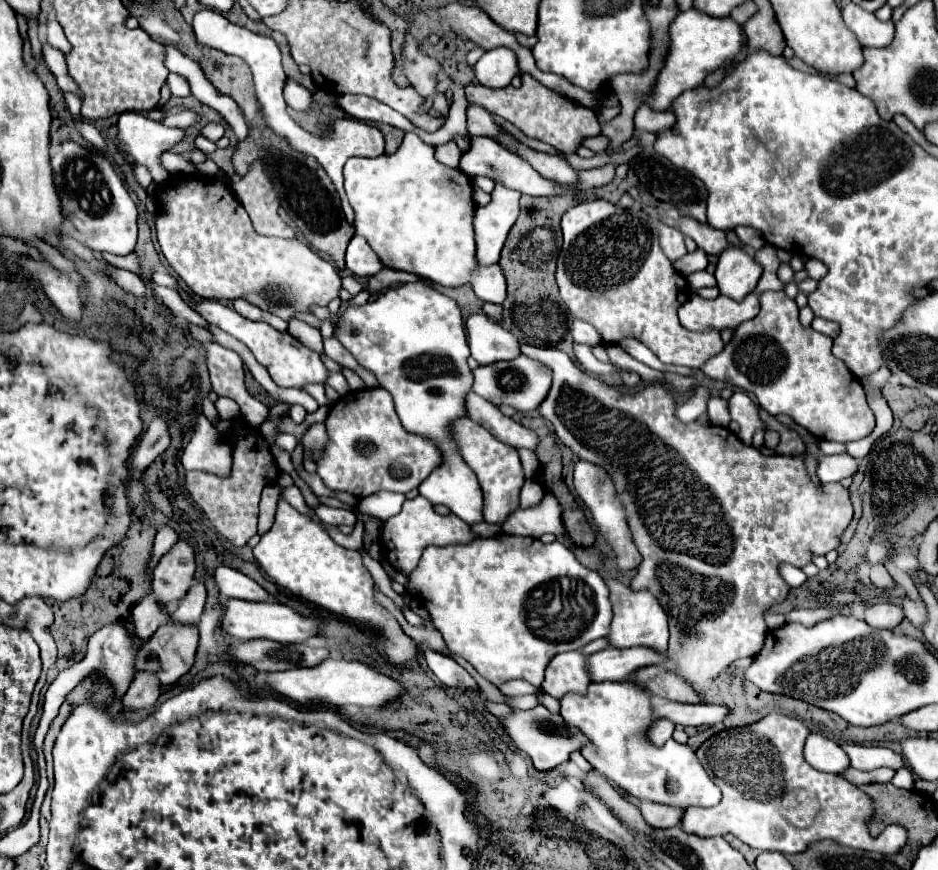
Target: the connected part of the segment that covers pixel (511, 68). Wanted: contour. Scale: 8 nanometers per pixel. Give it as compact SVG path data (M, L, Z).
M497 48L485 52L475 64L475 78L483 86L503 88L511 84L511 78L519 72L517 58L509 48Z

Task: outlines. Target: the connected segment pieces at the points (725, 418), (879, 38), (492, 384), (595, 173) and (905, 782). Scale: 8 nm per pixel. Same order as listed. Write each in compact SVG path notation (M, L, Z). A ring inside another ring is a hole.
M711 398L709 404L707 404L707 412L709 412L709 418L711 418L711 424L717 424L717 426L727 426L731 422L731 416L729 416L729 410L727 410L727 400L723 398Z
M855 4L845 6L843 20L861 46L887 46L887 42L893 40L893 20L881 22L873 12L867 12Z
M523 354L507 362L495 362L473 370L473 392L483 396L485 400L491 400L493 406L497 408L507 404L507 406L513 406L515 410L533 412L547 396L549 386L551 386L551 370Z
M595 168L595 170L579 172L581 182L575 184L575 188L579 188L579 190L589 190L589 188L597 188L597 186L603 186L603 184L611 182L611 180L615 178L613 168L611 168L611 174L605 174L605 170L607 170L607 168Z
M901 768L895 772L891 784L895 784L897 788L903 788L903 790L915 790L913 786L913 774L907 770L907 768Z

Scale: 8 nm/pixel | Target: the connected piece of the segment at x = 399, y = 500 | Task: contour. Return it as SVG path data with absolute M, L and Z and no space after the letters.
M377 492L367 496L365 500L361 500L361 510L363 514L375 516L381 521L386 521L388 518L397 515L401 511L405 495L393 492Z

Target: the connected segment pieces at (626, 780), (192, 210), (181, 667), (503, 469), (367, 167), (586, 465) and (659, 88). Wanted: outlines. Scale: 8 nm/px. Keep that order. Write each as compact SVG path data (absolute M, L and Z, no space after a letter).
M633 682L591 684L587 688L587 694L567 694L567 698L561 698L559 704L561 704L561 716L567 722L567 726L573 726L575 730L583 732L589 738L589 742L593 744L593 750L583 748L581 754L611 784L623 788L627 794L631 794L639 800L649 800L649 802L667 804L667 806L683 806L683 810L689 808L689 806L709 808L709 806L719 804L721 790L707 776L707 772L697 762L695 752L689 746L677 744L675 740L667 740L665 746L657 748L643 736L643 724L641 722L651 722L651 702L649 702L649 692L645 692L637 684L633 684Z
M175 176L169 186L163 186L155 194L155 202L159 206L159 214L155 216L155 230L161 252L195 296L205 300L243 298L261 310L277 314L285 322L293 320L297 312L309 312L313 306L327 306L333 298L337 298L337 290L341 288L339 270L297 238L285 240L257 234L247 212L233 196L233 190L227 182L211 176Z
M165 624L159 626L159 630L143 644L139 646L137 658L135 658L135 674L137 672L153 672L159 678L161 686L175 684L183 674L189 672L195 660L195 648L197 648L197 628L185 626L185 624Z
M461 418L455 424L455 442L465 460L465 464L477 474L477 480L483 490L483 520L501 524L515 508L519 508L519 490L525 482L523 468L517 456L517 450L499 442L483 426L471 422L471 418Z
M407 132L395 154L381 154L377 158L351 158L345 164L345 192L349 204L355 210L355 234L369 242L387 268L411 272L441 286L469 284L479 300L502 304L507 296L507 285L500 265L481 266L475 258L475 240L471 230L475 202L471 196L471 180L461 170L439 164L433 152L433 146L423 144L417 134Z
M583 460L575 462L575 472L573 474L575 474L575 490L577 490L579 498L587 504L587 508L593 514L595 526L607 538L607 542L613 546L613 550L617 554L617 566L621 570L627 570L627 572L635 570L635 566L639 566L639 562L641 562L641 554L639 554L637 546L633 544L629 526L625 522L625 512L623 512L623 508L621 508L621 504L619 504L619 500L615 496L615 488L613 488L611 478L599 466L595 466L591 462L583 462Z
M697 10L679 12L669 26L669 52L663 68L657 74L657 82L643 98L653 110L667 110L681 92L699 86L709 72L719 68L725 60L733 58L741 50L741 26L731 18L713 18Z

